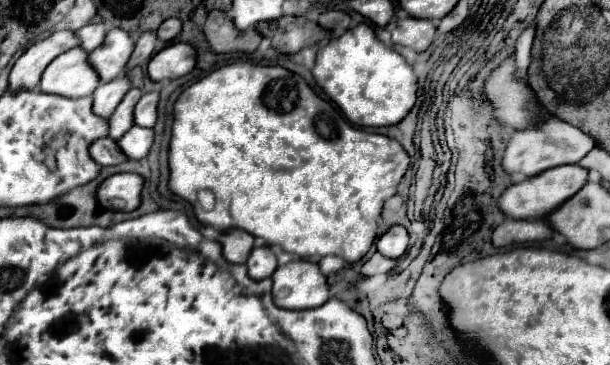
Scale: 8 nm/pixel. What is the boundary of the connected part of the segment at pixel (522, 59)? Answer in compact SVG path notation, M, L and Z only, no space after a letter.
M532 22L522 30L522 34L516 40L516 68L518 68L522 78L526 78L526 70L528 70L528 64L530 64L530 48L532 48L534 32L536 32L536 26Z

